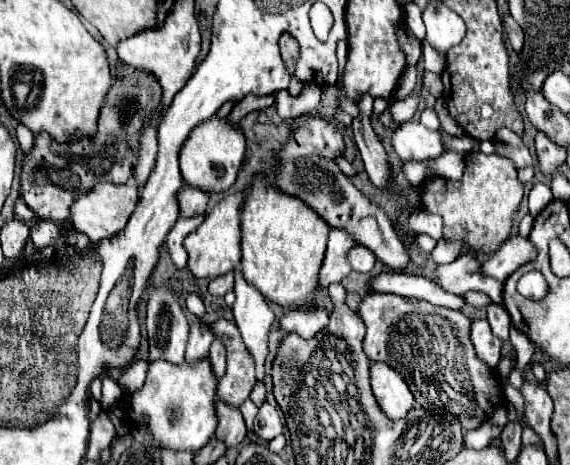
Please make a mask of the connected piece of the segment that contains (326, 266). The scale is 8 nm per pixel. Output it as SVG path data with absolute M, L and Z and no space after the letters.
M334 228L330 232L326 258L320 270L320 286L322 290L328 288L332 282L340 282L352 272L352 266L348 262L348 252L358 246L358 240L346 230L346 228Z

